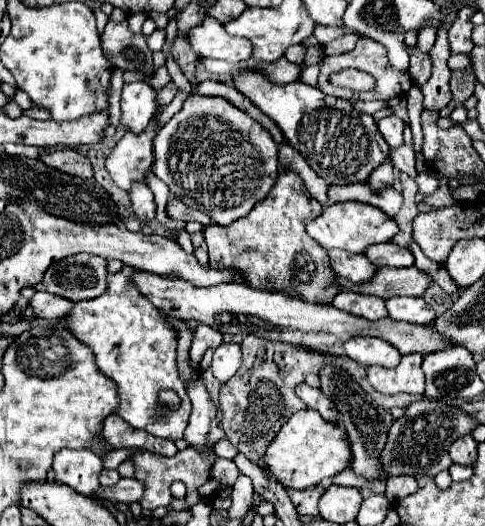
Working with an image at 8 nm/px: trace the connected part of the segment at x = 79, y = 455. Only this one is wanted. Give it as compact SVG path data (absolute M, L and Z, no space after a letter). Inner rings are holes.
M59 450L53 470L57 484L65 484L83 496L95 496L103 462L91 450Z

